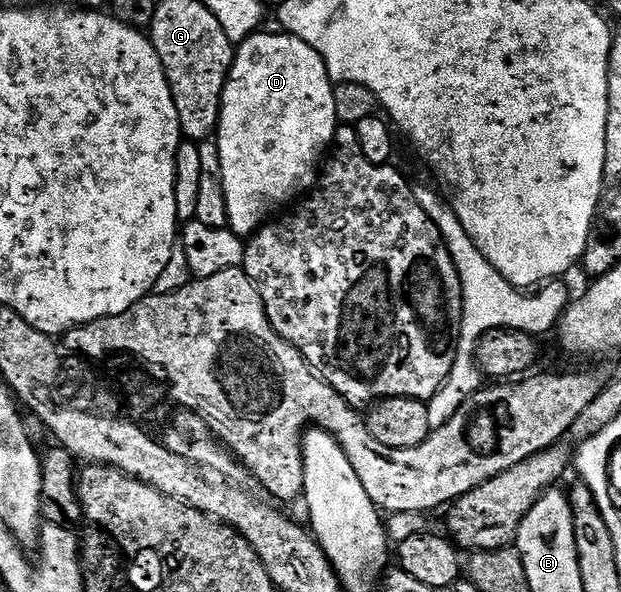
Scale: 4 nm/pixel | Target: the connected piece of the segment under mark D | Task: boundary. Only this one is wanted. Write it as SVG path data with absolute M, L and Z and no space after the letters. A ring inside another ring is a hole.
M264 32L253 33L245 41L239 42L235 50L232 70L222 95L220 127L214 138L222 159L222 187L226 191L228 229L240 239L250 238L269 218L299 202L316 188L322 162L336 140L338 128L334 111L334 82L318 51L291 33Z

